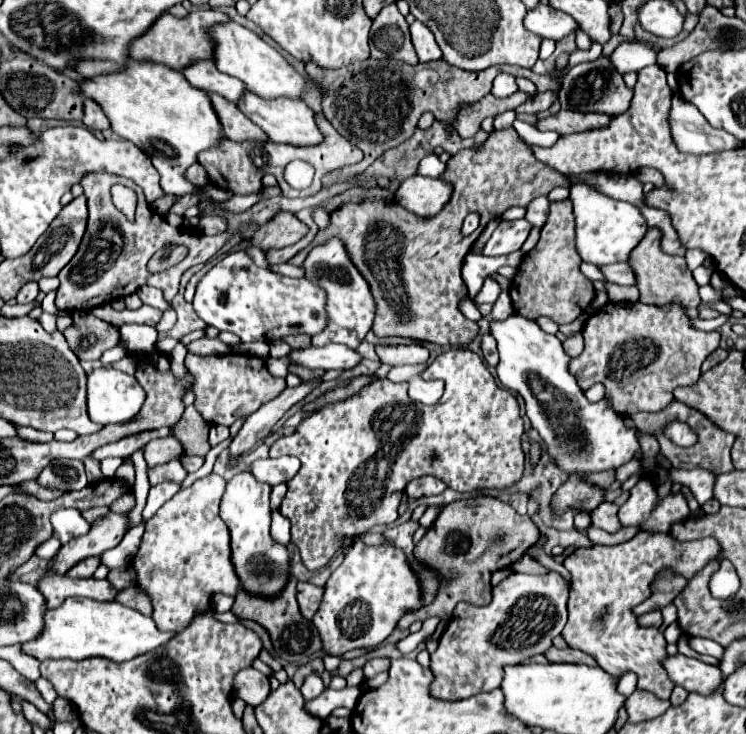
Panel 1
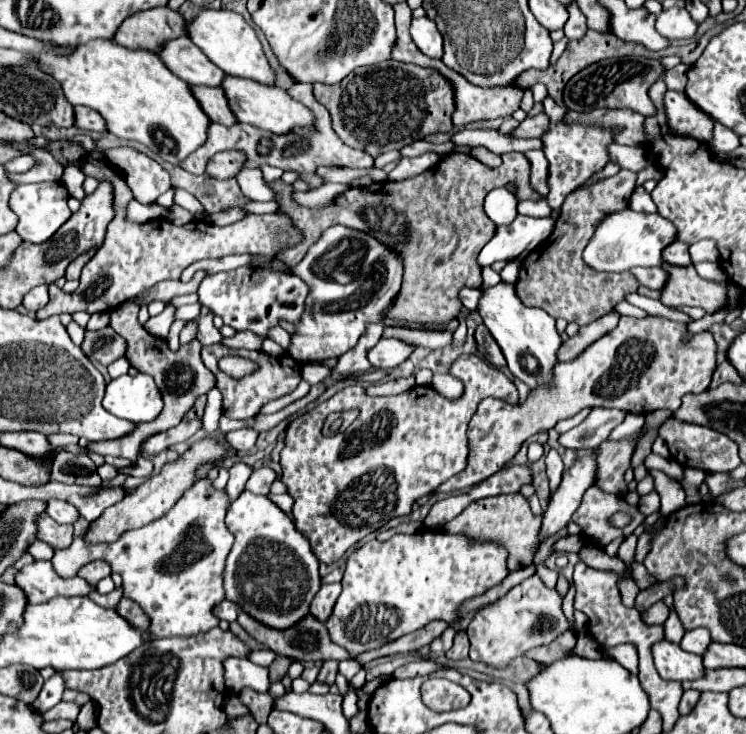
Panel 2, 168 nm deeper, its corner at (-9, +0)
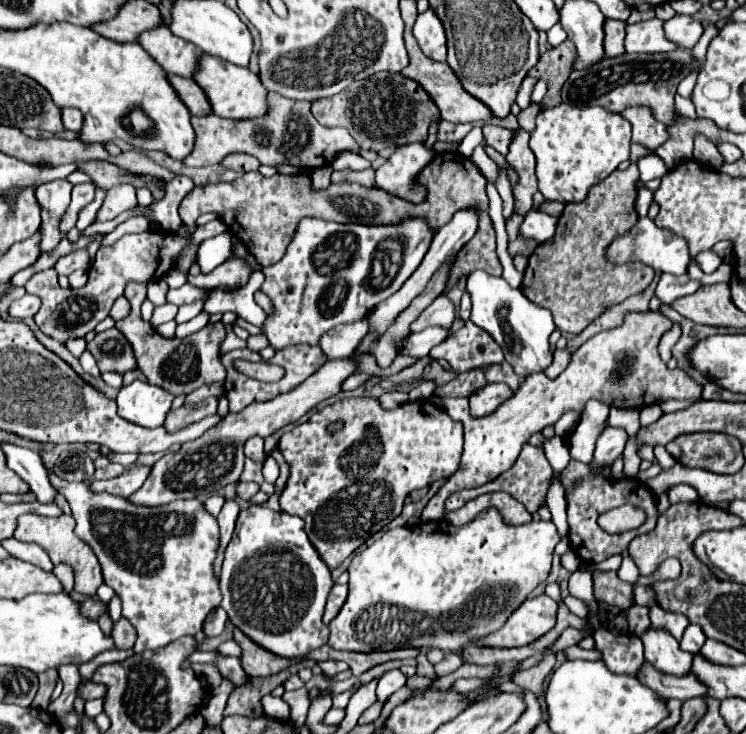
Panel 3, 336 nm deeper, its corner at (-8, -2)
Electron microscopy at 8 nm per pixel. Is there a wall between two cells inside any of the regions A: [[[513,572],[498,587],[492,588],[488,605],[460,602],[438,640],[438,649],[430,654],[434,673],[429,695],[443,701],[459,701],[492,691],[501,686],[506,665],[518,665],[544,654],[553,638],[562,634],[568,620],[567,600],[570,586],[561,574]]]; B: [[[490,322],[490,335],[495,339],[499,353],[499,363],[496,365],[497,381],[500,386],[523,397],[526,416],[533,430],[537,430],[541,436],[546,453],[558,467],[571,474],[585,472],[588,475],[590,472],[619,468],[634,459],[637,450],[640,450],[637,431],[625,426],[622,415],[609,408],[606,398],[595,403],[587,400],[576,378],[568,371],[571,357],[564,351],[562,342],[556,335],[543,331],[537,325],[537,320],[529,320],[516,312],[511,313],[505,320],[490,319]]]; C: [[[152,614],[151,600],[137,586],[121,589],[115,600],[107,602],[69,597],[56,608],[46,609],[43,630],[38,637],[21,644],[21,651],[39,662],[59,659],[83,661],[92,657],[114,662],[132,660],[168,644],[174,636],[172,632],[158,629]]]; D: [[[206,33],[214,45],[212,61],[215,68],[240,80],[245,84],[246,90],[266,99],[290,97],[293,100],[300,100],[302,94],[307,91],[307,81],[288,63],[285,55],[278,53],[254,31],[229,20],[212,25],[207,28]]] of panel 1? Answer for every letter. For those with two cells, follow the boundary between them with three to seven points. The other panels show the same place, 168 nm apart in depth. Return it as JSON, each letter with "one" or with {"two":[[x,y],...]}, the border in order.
{"A":"one","B":"one","C":{"two":[[113,600],[126,606],[131,606],[142,614],[151,616]]},"D":"one"}

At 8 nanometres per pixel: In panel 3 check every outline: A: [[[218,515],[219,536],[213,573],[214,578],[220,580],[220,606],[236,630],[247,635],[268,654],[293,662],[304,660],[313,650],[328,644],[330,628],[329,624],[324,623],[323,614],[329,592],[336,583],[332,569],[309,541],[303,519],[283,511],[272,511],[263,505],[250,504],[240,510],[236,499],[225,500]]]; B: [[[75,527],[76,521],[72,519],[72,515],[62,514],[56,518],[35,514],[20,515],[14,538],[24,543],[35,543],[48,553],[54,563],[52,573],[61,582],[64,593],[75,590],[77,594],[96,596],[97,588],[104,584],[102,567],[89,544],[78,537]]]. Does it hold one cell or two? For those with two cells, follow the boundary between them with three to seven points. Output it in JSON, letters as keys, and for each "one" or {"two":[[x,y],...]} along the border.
{"A":{"two":[[240,510],[236,517],[231,538],[224,550],[224,558],[219,575],[220,579]]},"B":{"two":[[54,565],[65,563],[71,568],[73,589]]}}

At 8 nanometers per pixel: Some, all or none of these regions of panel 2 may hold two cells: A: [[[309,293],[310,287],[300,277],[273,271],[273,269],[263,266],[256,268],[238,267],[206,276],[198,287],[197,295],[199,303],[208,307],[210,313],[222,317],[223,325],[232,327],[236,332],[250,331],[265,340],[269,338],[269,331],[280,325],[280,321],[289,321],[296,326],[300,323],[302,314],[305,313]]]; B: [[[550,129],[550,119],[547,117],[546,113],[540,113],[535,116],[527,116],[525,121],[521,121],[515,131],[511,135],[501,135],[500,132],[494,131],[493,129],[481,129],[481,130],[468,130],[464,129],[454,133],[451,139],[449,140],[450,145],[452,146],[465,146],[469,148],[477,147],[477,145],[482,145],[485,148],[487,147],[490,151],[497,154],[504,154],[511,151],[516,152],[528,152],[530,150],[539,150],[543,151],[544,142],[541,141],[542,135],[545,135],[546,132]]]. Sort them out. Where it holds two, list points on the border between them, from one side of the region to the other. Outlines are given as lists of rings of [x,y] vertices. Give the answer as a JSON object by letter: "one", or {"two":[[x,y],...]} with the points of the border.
{"A":"one","B":{"two":[[511,135],[526,137],[540,138]]}}

